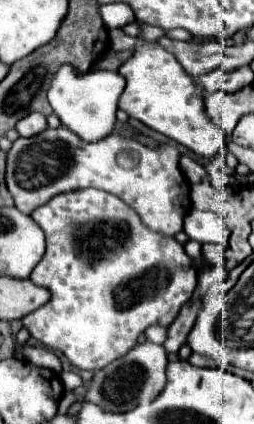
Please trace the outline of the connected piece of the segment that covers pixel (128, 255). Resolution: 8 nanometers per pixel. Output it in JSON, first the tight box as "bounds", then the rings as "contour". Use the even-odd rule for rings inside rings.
{"bounds":[22,188,198,370],"contour":[[[84,188],[84,190],[72,190],[72,192],[64,192],[64,194],[58,194],[54,196],[50,202],[46,202],[44,206],[36,208],[32,212],[32,218],[34,222],[42,228],[44,236],[46,236],[46,252],[42,256],[42,260],[36,264],[36,268],[32,270],[32,276],[30,280],[36,284],[36,286],[44,286],[46,290],[50,290],[50,302],[46,302],[44,306],[40,306],[38,310],[34,310],[32,314],[28,314],[22,324],[28,328],[28,332],[40,340],[44,346],[48,346],[50,350],[60,350],[76,368],[82,368],[82,370],[100,370],[104,368],[106,364],[110,364],[112,360],[116,358],[122,358],[134,344],[136,344],[136,338],[152,324],[160,324],[160,326],[170,326],[174,322],[174,318],[178,316],[180,308],[190,300],[194,288],[196,288],[196,280],[198,280],[198,272],[192,264],[192,258],[184,252],[182,244],[178,244],[174,238],[170,236],[160,236],[160,234],[154,234],[152,230],[148,230],[140,218],[134,214],[134,210],[130,206],[126,206],[118,196],[112,196],[104,190],[96,190],[96,188]]]}

